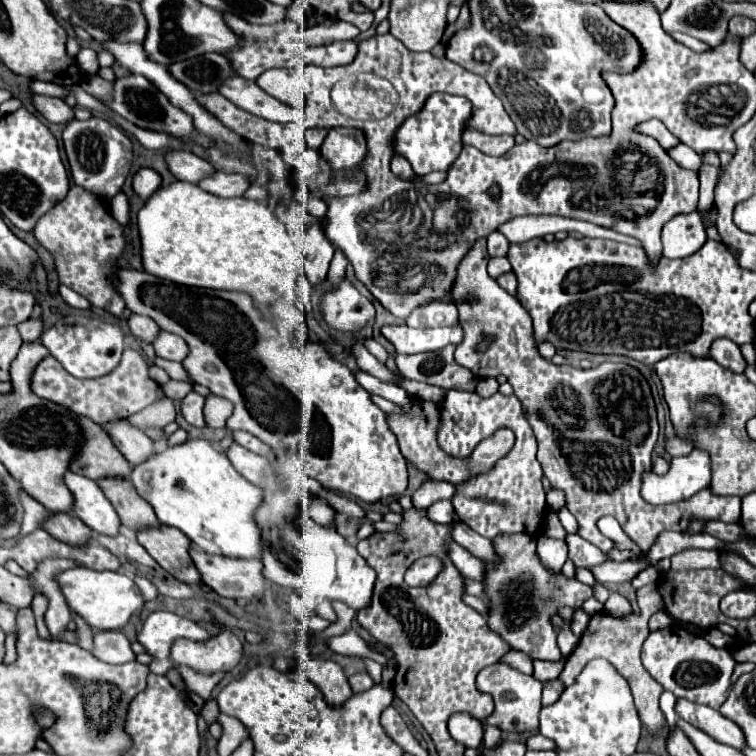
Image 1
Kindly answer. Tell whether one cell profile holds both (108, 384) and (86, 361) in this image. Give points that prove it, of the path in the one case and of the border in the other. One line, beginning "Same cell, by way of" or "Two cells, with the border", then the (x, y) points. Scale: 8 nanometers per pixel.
Two cells, with the border (72, 375), (74, 375), (76, 378), (97, 378), (102, 377), (103, 375), (111, 374), (111, 371), (114, 371), (118, 366)

